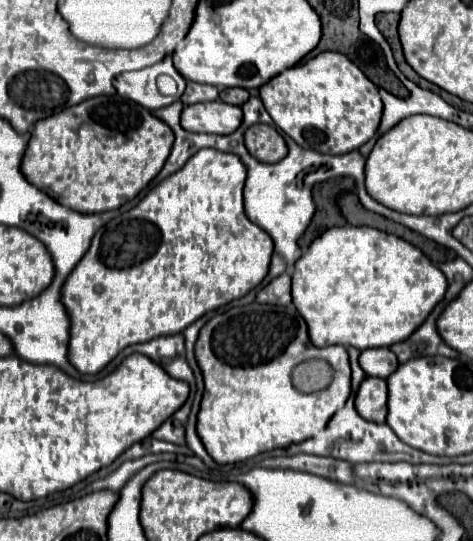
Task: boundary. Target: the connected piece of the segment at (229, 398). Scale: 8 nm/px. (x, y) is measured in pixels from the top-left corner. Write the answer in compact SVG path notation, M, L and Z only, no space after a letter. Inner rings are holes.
M252 302L248 306L230 308L222 314L212 316L198 334L194 356L204 376L204 396L200 402L196 432L206 452L218 464L242 462L256 454L262 454L274 448L286 448L290 444L312 438L314 434L326 428L328 420L350 396L350 362L348 362L346 348L344 346L328 346L328 348L312 346L308 340L306 322L302 320L302 316L296 312L292 304L270 306L270 304ZM308 358L326 360L334 370L334 378L328 388L320 392L312 392L312 394L302 394L292 386L290 374L294 366L298 366L300 362Z

